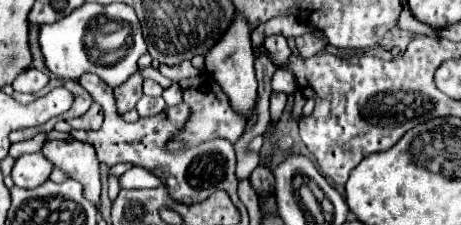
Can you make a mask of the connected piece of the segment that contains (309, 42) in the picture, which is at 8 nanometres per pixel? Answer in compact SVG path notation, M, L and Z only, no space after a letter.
M298 36L296 38L296 48L302 58L310 58L312 54L322 52L326 46L328 46L328 42L322 38L316 38L316 36Z

